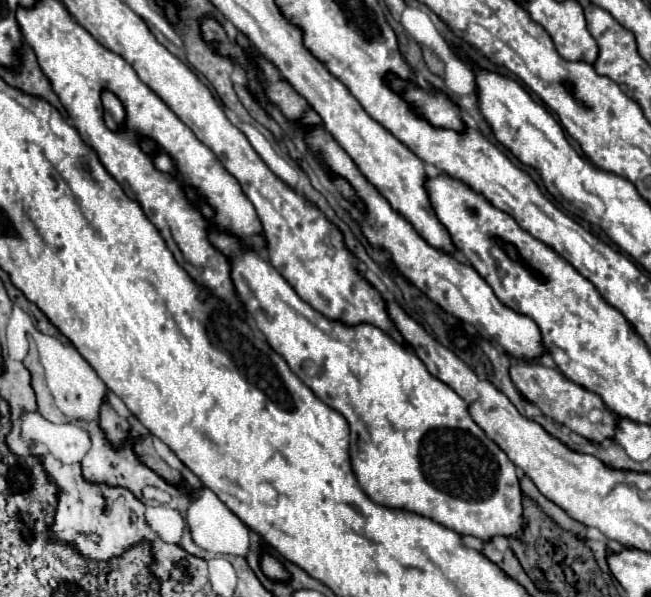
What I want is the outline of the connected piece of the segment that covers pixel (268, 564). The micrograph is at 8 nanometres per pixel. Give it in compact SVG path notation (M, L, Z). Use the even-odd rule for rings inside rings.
M263 555L263 559L261 559L261 569L263 569L263 573L265 575L269 575L271 579L287 579L289 577L289 573L285 571L285 567L277 561L277 559L273 559L271 555Z

